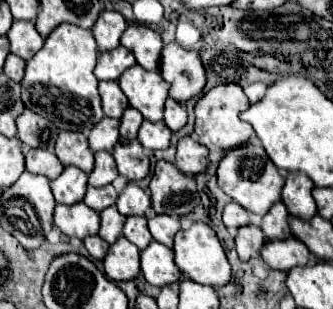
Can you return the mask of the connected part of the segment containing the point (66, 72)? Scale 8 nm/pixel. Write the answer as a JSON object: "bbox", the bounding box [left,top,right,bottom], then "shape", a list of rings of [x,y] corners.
{"bbox":[21,24,105,134],"shape":[[[73,24],[57,26],[47,38],[43,48],[27,62],[25,78],[21,80],[21,98],[25,106],[49,118],[59,130],[75,130],[89,134],[91,128],[105,116],[97,92],[99,80],[93,74],[99,50],[91,30]]]}

